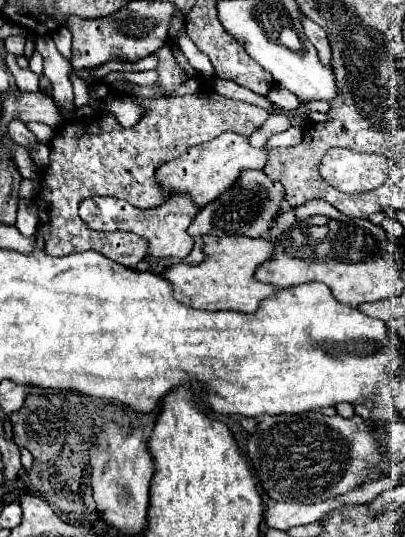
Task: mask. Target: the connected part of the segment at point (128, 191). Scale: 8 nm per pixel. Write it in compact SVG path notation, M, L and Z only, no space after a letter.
M199 92L185 98L135 98L145 108L143 118L133 128L123 128L113 116L97 114L97 120L65 122L51 140L51 162L45 170L45 188L37 196L39 232L45 238L49 256L69 256L95 250L109 260L135 268L147 250L147 242L129 232L93 232L79 218L77 208L91 196L117 196L137 208L155 208L165 200L163 188L155 180L157 166L179 158L187 148L209 142L225 130L257 130L269 112L239 100L229 100L217 92Z

